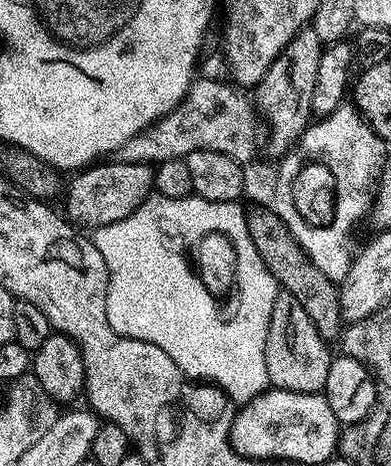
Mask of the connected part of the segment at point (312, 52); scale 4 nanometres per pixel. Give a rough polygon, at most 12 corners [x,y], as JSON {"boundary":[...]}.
{"boundary":[[297,31],[256,84],[281,149],[311,122],[323,42]]}

